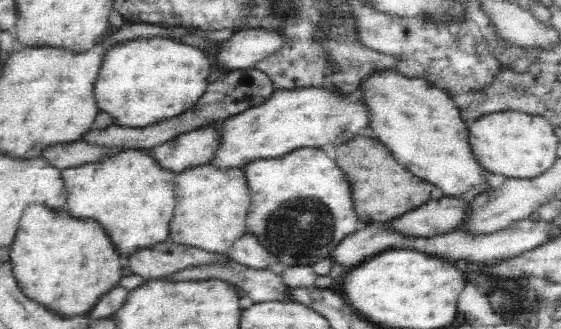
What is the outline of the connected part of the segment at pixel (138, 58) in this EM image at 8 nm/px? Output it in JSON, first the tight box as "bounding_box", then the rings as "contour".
{"bounding_box":[94,37,213,128],"contour":[[[162,37],[128,40],[106,52],[94,83],[94,98],[97,107],[114,118],[114,124],[144,128],[192,108],[206,92],[213,70],[211,57],[181,40]]]}

